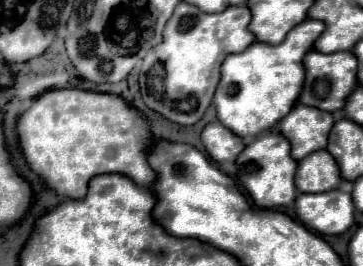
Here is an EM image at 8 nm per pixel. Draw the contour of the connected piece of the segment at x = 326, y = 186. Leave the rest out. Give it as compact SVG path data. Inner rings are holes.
M317 150L299 162L295 184L299 192L327 192L339 188L343 178L339 178L335 158L327 150Z

